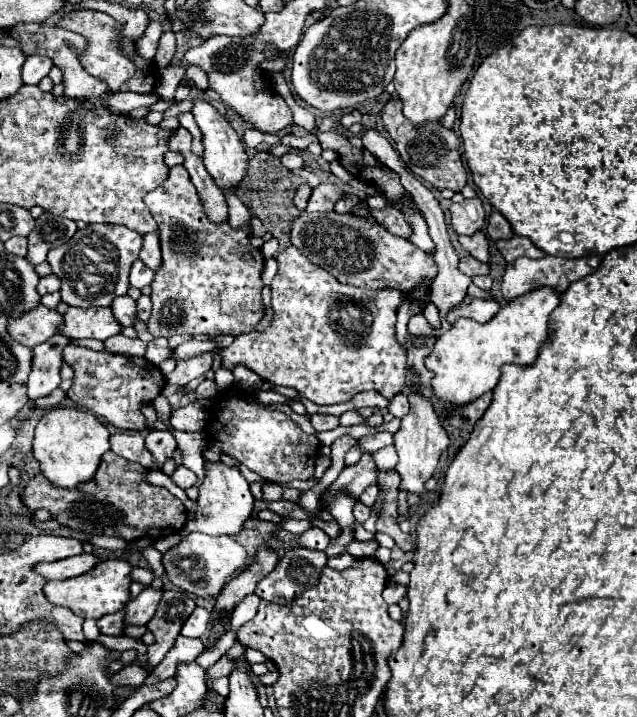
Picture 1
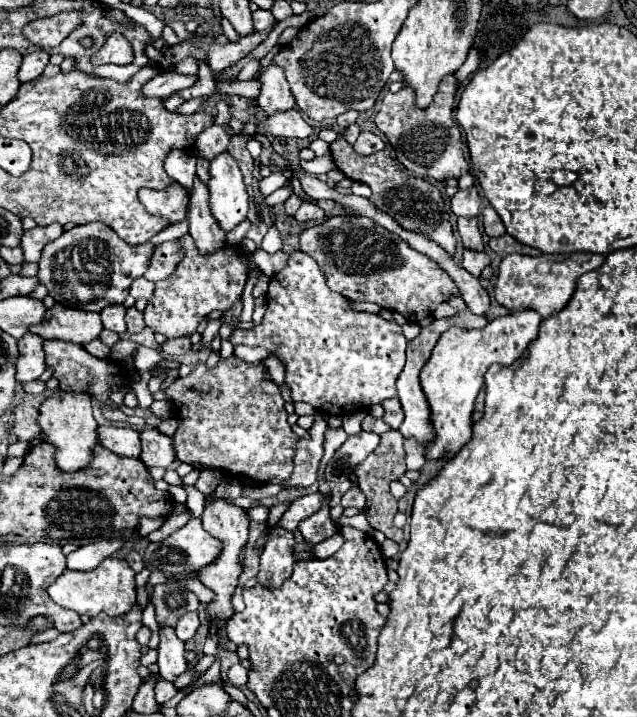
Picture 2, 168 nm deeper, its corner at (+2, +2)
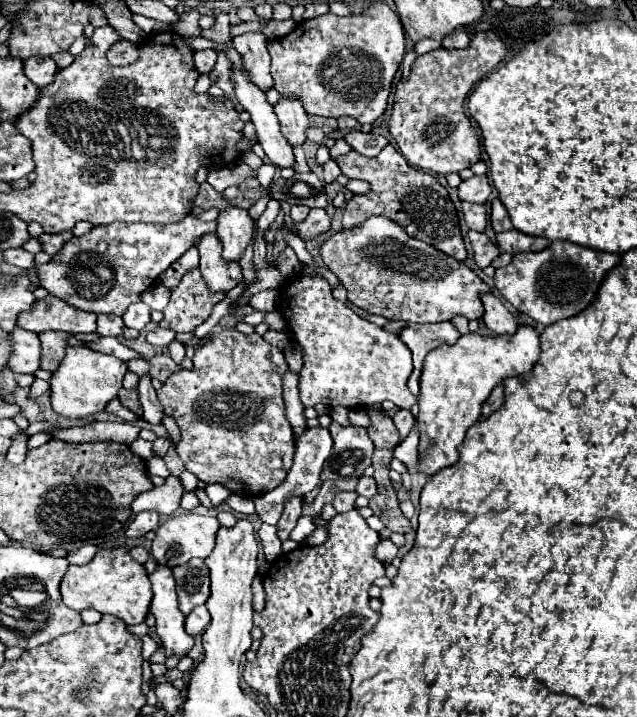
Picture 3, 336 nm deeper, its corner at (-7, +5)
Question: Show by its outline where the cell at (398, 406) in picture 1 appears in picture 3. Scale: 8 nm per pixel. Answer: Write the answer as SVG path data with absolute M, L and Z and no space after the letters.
M399 409L399 411L393 415L393 423L397 425L397 429L399 429L399 433L401 433L401 439L405 439L405 437L409 435L413 423L415 423L415 417L413 417L411 411L407 411L407 409Z

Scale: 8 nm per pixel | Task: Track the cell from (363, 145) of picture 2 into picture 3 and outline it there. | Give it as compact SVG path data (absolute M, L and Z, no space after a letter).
M349 131L345 137L343 137L357 153L365 155L365 157L375 157L389 141L383 137L383 135L377 135L377 133L361 133L361 131Z

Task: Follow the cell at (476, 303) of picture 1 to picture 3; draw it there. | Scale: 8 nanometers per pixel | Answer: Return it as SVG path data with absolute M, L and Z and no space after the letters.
M441 321L441 323L425 323L425 325L409 325L399 333L403 337L403 343L411 349L413 353L413 373L407 381L409 391L419 397L419 377L421 377L421 367L423 359L427 357L429 351L443 343L455 343L459 339L459 331L453 327L451 321Z

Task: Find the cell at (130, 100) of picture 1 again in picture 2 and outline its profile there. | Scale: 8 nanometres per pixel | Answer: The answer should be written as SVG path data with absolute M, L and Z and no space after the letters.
M166 72L166 74L158 74L154 76L144 88L142 92L148 94L148 96L158 96L158 98L168 98L184 88L190 88L194 86L198 80L198 74L192 74L192 76L184 76L184 74L178 74L178 72Z

